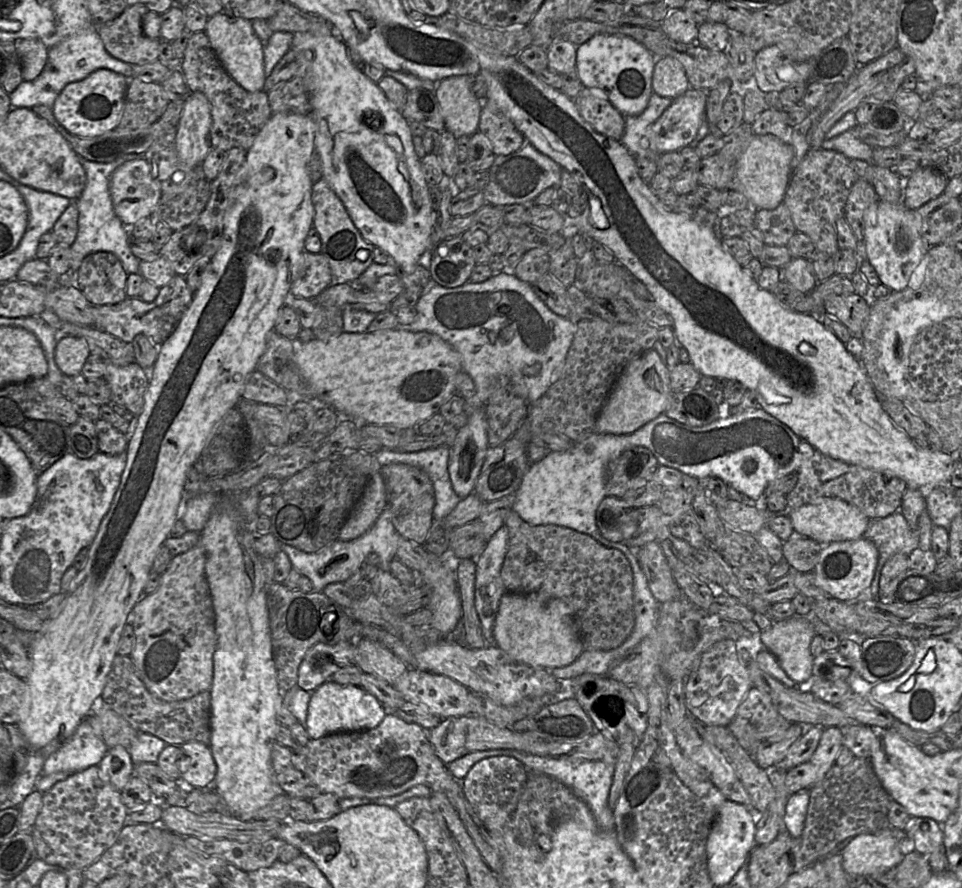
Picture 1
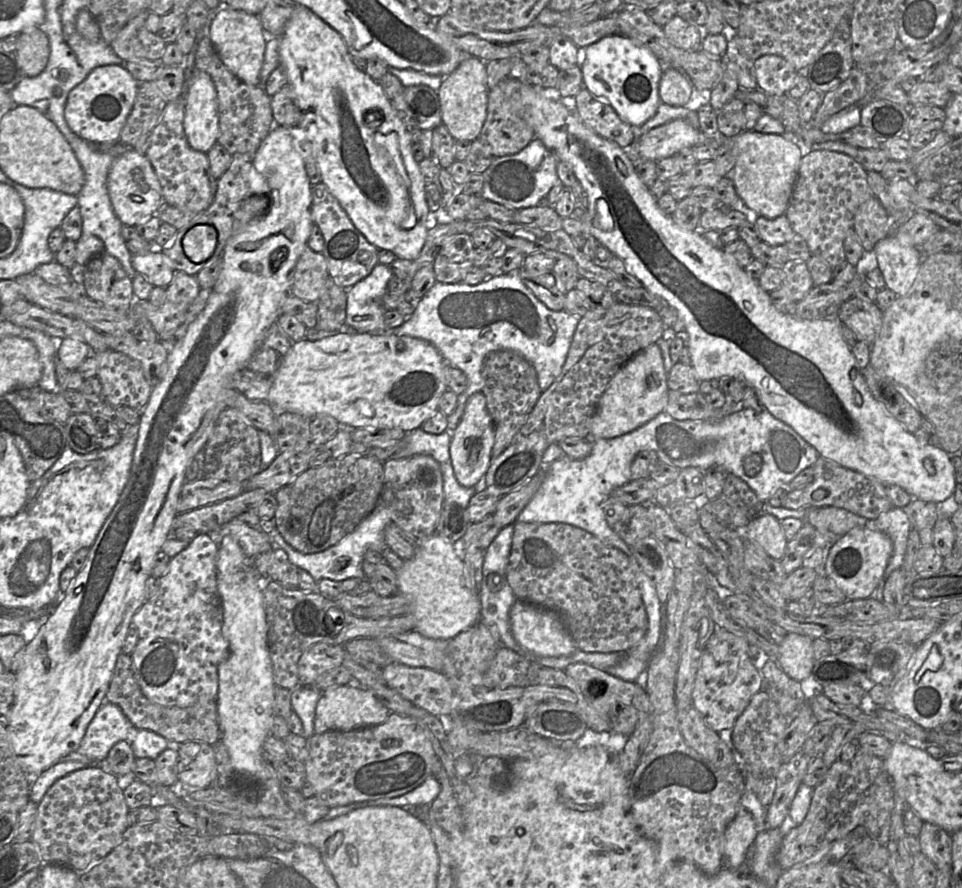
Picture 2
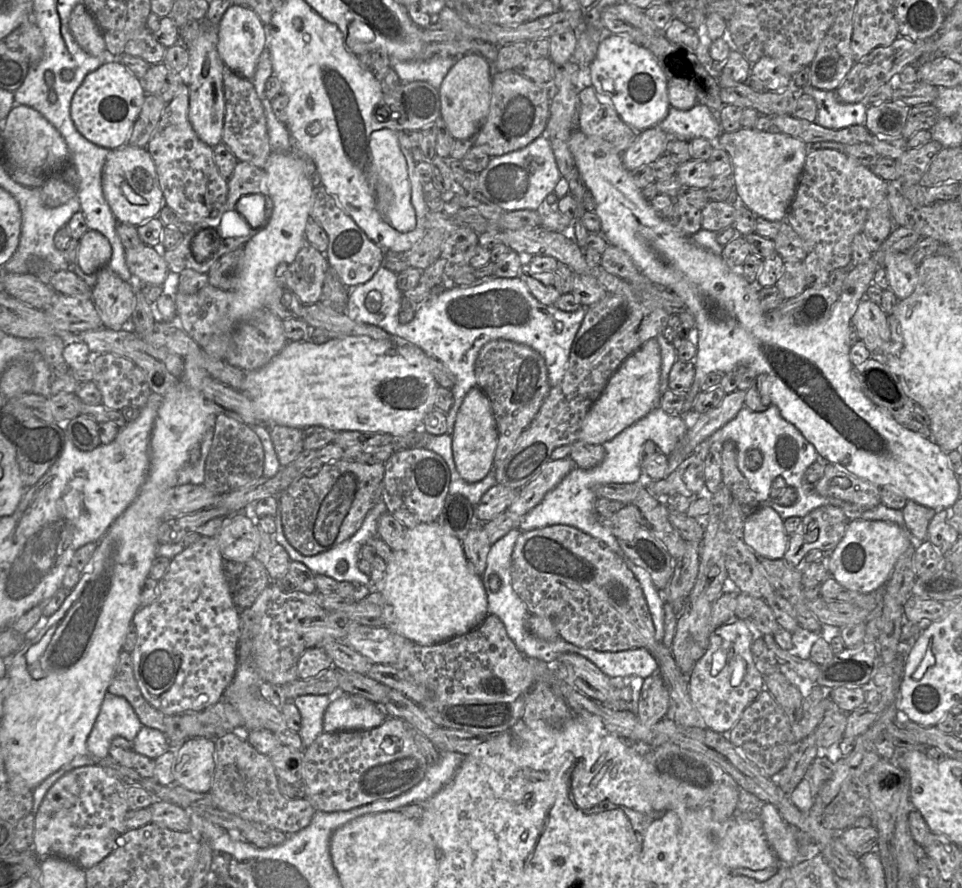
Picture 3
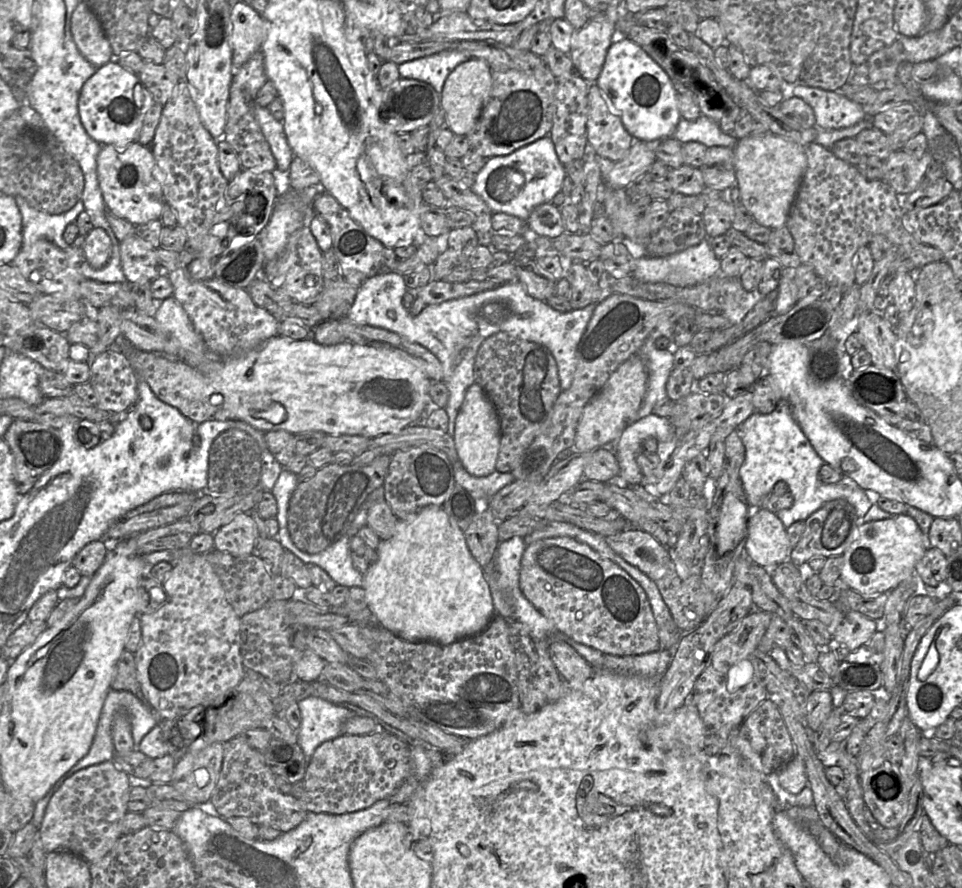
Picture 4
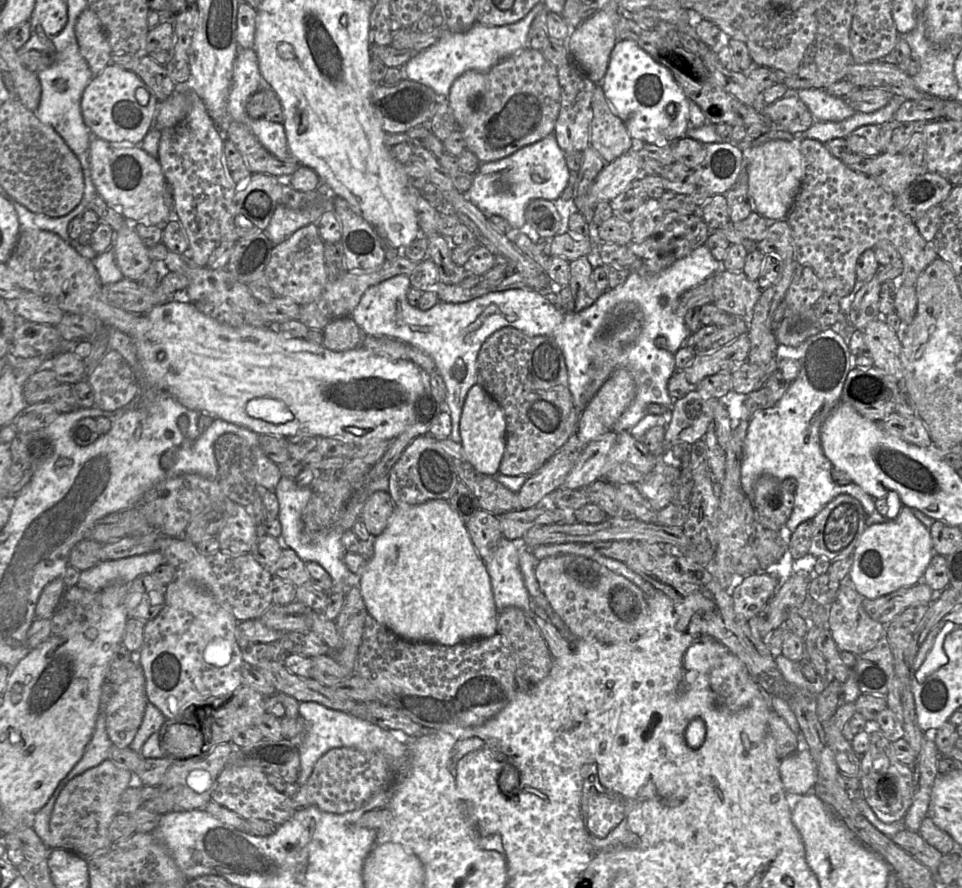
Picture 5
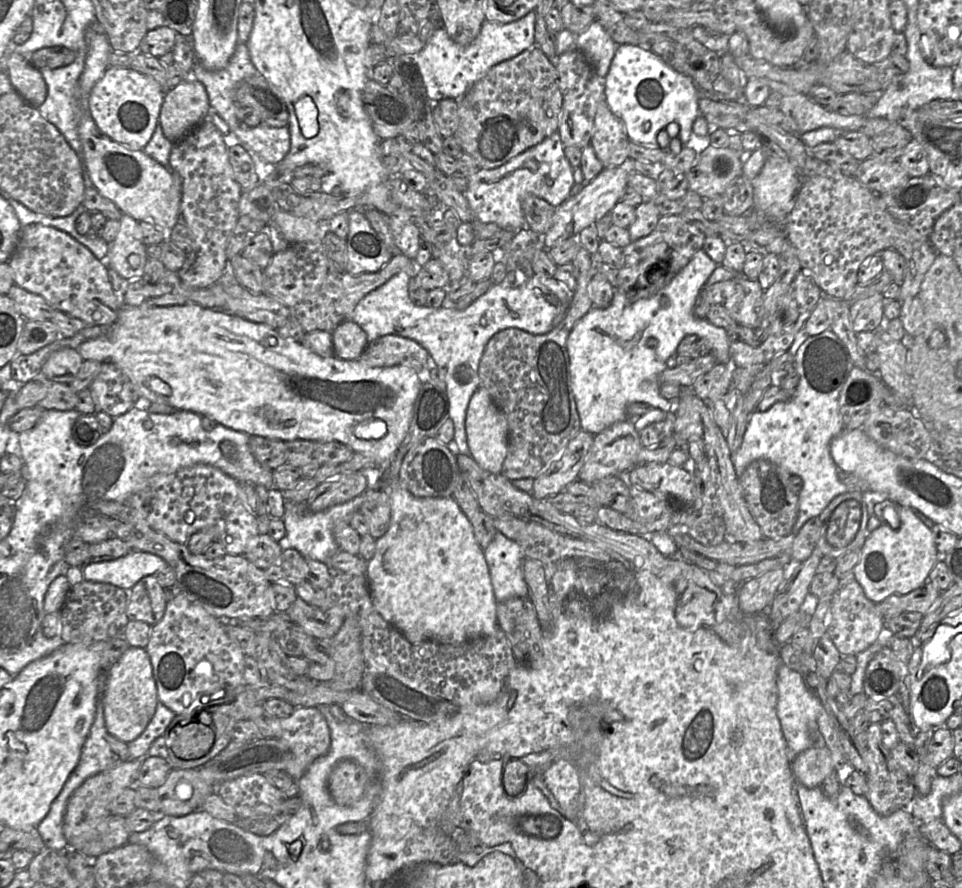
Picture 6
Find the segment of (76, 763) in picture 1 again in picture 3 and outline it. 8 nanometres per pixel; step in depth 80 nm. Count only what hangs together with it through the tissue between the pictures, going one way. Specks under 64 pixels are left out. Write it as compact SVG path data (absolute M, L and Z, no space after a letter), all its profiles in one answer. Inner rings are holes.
M107 692L87 738L87 753L75 757L78 761L74 769L108 758L114 738L120 736L132 743L142 727L131 704L124 697Z

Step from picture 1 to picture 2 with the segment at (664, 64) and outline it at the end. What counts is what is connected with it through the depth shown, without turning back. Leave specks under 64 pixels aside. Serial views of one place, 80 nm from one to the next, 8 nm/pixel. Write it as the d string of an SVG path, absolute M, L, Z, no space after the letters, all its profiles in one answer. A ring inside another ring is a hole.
M663 65L658 91L661 102L672 106L685 106L693 99L690 80L673 67Z

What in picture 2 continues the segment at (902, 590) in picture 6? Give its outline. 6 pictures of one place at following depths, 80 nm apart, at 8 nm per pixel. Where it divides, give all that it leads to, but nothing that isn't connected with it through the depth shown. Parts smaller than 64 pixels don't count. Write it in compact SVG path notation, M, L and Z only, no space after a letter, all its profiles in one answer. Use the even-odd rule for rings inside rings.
M857 526L829 547L821 573L832 579L847 599L869 598L881 580L892 552L892 541L885 533Z

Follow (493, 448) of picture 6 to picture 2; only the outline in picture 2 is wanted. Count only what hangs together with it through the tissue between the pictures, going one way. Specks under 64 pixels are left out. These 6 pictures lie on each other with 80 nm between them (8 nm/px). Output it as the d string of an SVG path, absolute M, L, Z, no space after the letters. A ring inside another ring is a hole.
M482 392L474 393L466 403L463 416L449 445L453 471L461 486L474 487L484 478L492 460L494 439L494 424L487 409L486 397Z

